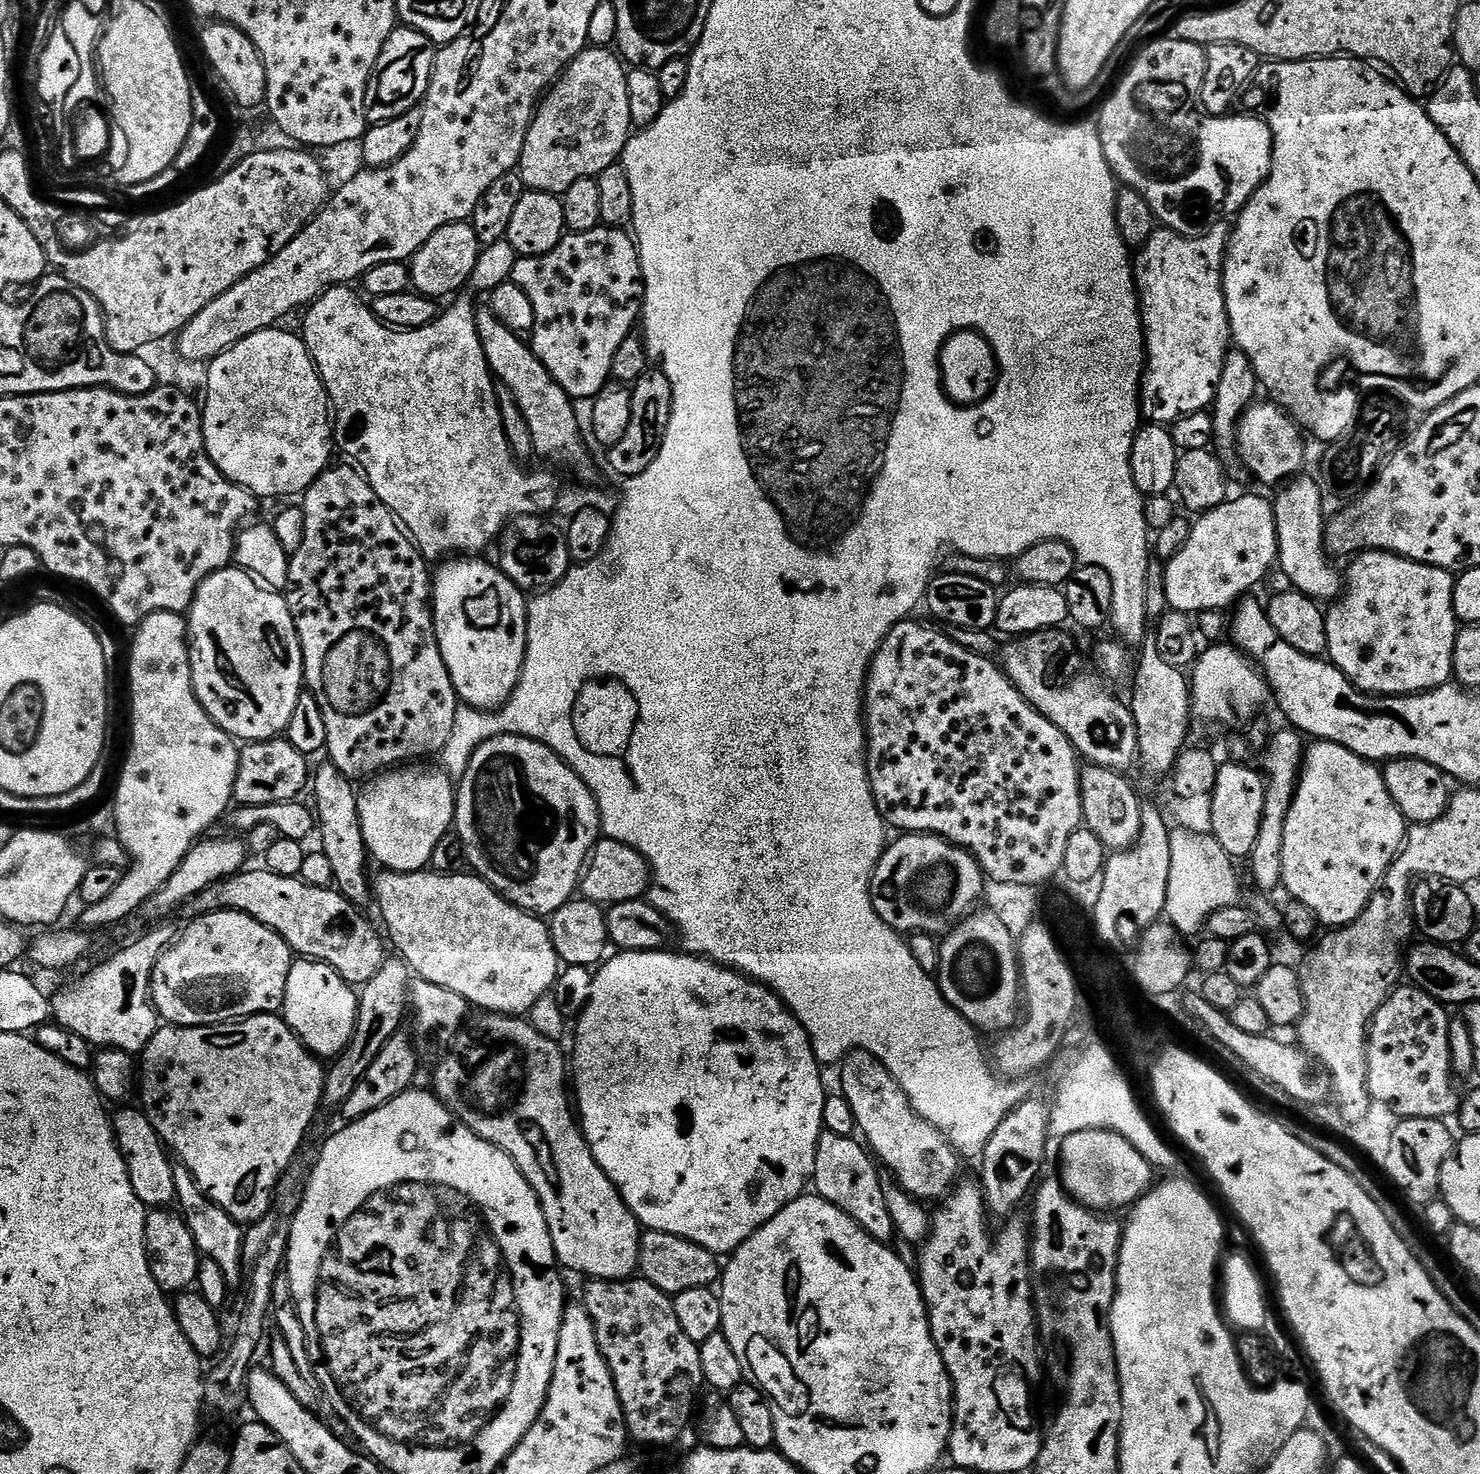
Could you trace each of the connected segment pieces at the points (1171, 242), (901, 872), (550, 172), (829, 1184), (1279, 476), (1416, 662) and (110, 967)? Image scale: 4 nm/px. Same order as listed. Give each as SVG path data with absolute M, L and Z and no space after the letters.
M1221 222L1199 236L1179 236L1161 227L1134 256L1134 279L1144 323L1146 363L1140 378L1140 411L1145 421L1171 426L1184 416L1212 407L1224 359L1230 351L1228 311L1224 301L1224 251L1230 228Z
M904 834L885 847L878 866L872 875L872 901L874 910L897 932L925 932L928 936L943 937L952 931L966 916L977 911L985 895L986 877L978 862L966 850L954 846L941 836L927 834Z
M585 48L564 69L533 115L518 165L525 189L562 194L574 182L600 176L623 157L633 132L628 72L621 57L608 48Z
M827 1130L821 1132L816 1165L812 1171L815 1195L838 1206L838 1210L842 1210L847 1216L854 1218L854 1222L858 1222L858 1226L862 1226L862 1230L866 1230L866 1234L870 1234L876 1240L888 1242L897 1233L895 1222L891 1220L890 1213L886 1210L879 1172L877 1161L873 1159L869 1149L859 1139L834 1134Z
M1258 400L1240 416L1236 427L1236 454L1262 483L1279 485L1303 469L1304 444L1301 437L1301 429L1275 403Z
M1365 550L1359 553L1352 562L1353 564L1348 568L1348 573L1345 571L1342 576L1342 595L1327 609L1324 618L1326 622L1326 638L1328 639L1327 659L1339 668L1340 673L1357 690L1374 696L1414 696L1421 692L1428 692L1431 688L1440 688L1443 684L1449 683L1453 679L1454 642L1458 631L1458 621L1454 610L1454 590L1456 589L1457 577L1441 568L1435 568L1429 564L1419 564L1413 560L1408 560L1404 556L1397 556L1395 552L1383 550Z
M156 928L153 932L146 933L141 940L134 941L129 948L114 953L105 964L90 969L81 980L66 985L61 992L57 991L52 996L51 1019L66 1030L86 1038L86 1042L97 1049L116 1049L129 1054L143 1053L150 1038L154 1038L157 1028L162 1024L156 1014L156 1007L152 1005L152 971L164 949L176 939L177 935L177 929Z

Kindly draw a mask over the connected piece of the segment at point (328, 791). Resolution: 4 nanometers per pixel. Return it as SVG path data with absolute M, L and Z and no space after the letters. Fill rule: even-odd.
M330 762L315 765L310 776L310 793L316 799L314 803L314 816L318 821L318 836L320 832L321 840L319 847L330 858L330 866L334 869L334 885L336 891L343 894L348 901L357 906L364 906L364 903L374 896L374 884L368 881L368 864L370 857L368 847L362 838L362 826L360 825L360 815L358 814L358 795L353 781L349 780L338 766Z

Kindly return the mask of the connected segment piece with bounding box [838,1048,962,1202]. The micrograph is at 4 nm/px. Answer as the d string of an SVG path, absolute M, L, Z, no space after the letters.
M856 1048L849 1052L840 1061L838 1071L840 1071L839 1091L846 1098L846 1102L850 1102L850 1110L854 1110L859 1135L862 1137L863 1143L870 1149L871 1155L885 1169L888 1169L900 1187L915 1197L917 1201L943 1201L957 1183L956 1175L959 1174L960 1163L962 1163L961 1157L949 1140L937 1128L930 1126L930 1122L926 1122L914 1110L914 1106L910 1106L908 1096L902 1090L900 1083L889 1074L884 1063L874 1054L867 1052L865 1048Z

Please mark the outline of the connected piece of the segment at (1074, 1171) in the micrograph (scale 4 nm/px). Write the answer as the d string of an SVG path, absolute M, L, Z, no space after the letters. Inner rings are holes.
M1104 1128L1076 1131L1061 1139L1058 1178L1072 1199L1092 1211L1127 1209L1135 1204L1156 1182L1152 1164L1117 1132Z

